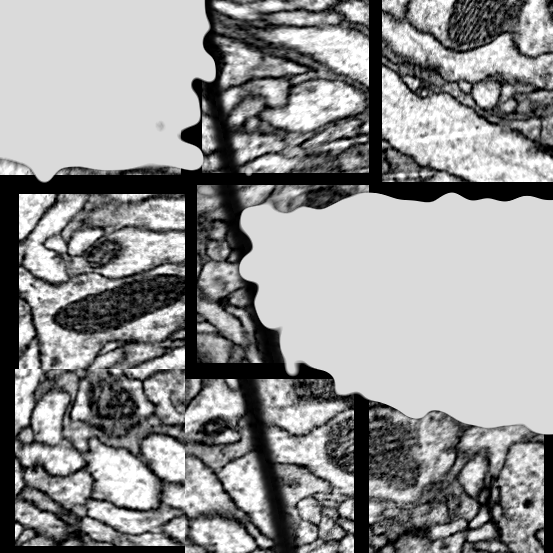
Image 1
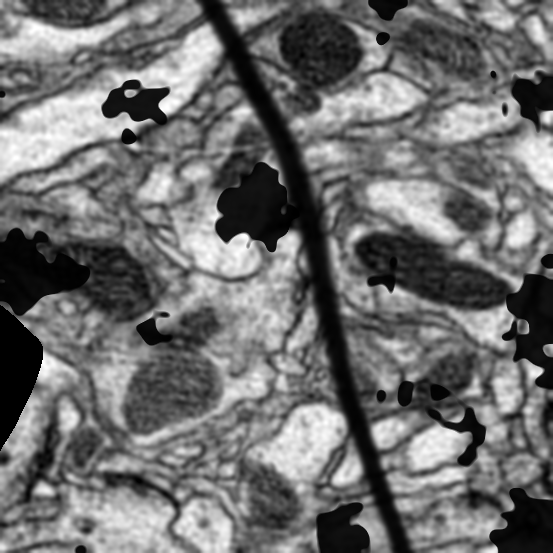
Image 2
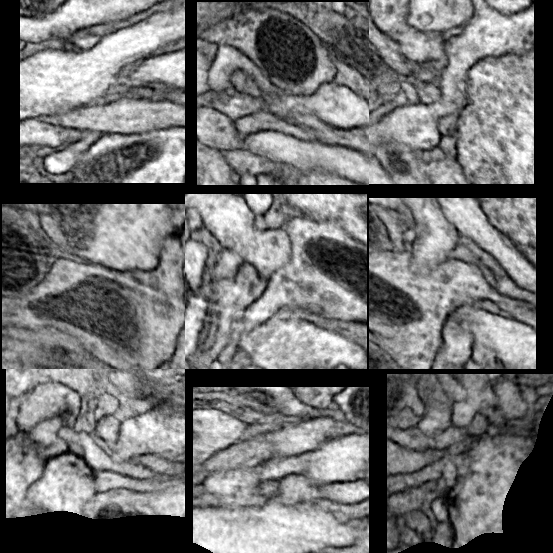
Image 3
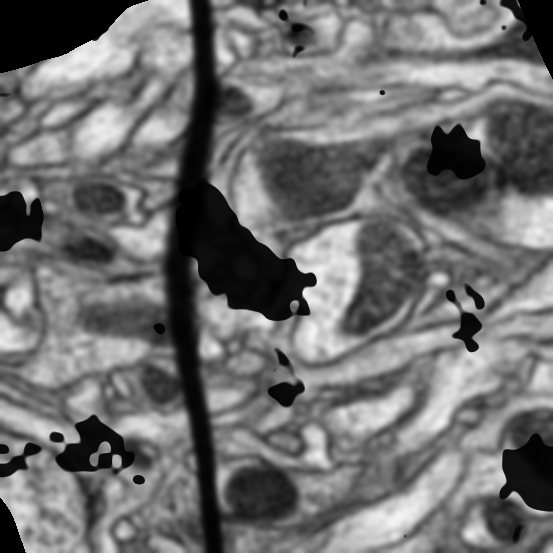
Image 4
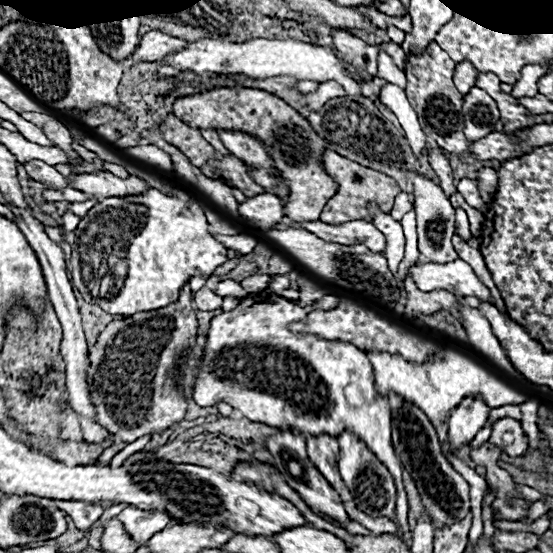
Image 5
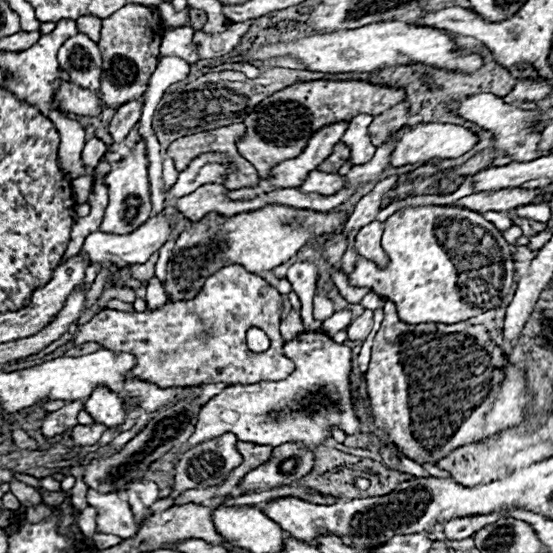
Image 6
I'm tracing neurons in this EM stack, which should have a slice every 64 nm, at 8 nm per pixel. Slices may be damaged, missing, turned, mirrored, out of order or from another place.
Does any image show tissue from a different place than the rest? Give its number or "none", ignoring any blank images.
none

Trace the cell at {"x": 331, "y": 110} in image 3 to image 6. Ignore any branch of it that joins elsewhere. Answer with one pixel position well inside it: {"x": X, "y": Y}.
{"x": 206, "y": 169}

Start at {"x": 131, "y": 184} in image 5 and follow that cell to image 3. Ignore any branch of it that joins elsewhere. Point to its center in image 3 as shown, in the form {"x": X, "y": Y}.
{"x": 25, "y": 134}

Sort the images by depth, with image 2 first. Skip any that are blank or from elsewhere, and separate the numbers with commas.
2, 1, 3, 4, 6, 5

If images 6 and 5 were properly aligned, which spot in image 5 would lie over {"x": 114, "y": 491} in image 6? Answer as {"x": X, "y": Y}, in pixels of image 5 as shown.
{"x": 447, "y": 517}

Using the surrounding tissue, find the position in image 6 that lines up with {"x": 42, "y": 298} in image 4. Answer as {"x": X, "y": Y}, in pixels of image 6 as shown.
{"x": 122, "y": 395}

